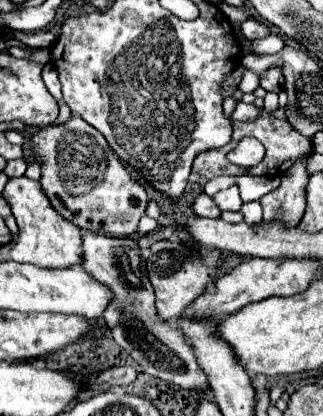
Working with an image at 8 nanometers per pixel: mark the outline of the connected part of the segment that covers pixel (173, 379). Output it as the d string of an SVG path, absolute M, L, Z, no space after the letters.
M83 232L81 264L95 280L101 280L101 284L113 288L117 300L109 304L103 318L111 326L113 340L143 368L143 372L185 390L209 390L207 376L205 372L201 372L189 344L185 344L185 336L181 336L181 332L173 324L163 322L155 312L153 288L137 240L133 242L129 238Z

